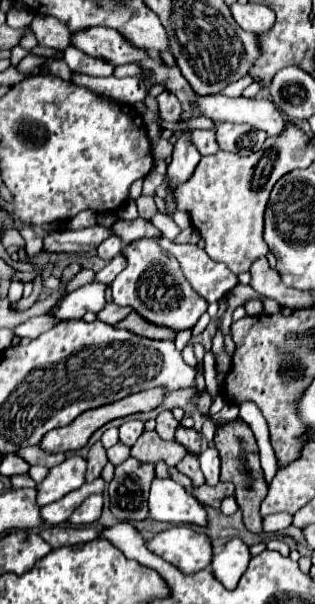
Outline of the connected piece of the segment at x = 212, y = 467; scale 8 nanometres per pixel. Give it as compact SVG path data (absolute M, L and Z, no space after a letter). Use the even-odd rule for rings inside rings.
M210 445L206 451L200 453L200 467L202 467L206 483L216 485L218 477L220 477L220 457L218 457L214 445Z

